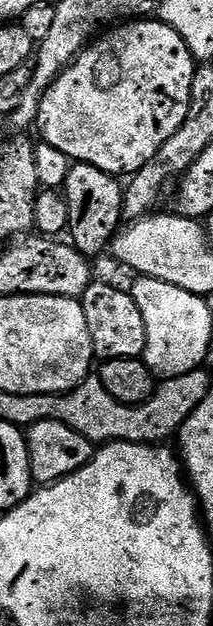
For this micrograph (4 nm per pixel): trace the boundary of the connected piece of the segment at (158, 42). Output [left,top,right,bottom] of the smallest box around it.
[37,21,197,177]

